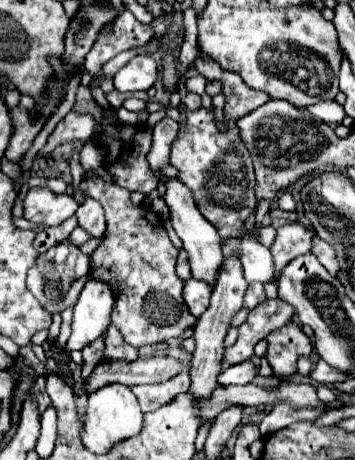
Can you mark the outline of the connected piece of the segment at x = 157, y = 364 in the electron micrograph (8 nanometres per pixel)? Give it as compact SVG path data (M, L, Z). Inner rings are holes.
M173 356L139 358L131 364L103 364L101 362L95 366L91 380L87 380L85 392L91 394L111 382L121 382L127 386L161 384L165 380L171 380L171 376L179 374L181 370L183 370L183 364L179 364L179 360L175 360Z

